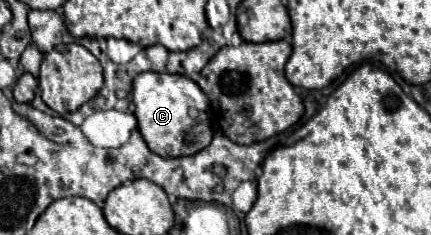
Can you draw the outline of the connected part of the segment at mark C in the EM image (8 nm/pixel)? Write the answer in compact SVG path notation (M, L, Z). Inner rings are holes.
M146 71L136 75L132 97L134 97L134 115L138 119L138 129L150 151L158 153L160 157L194 155L212 141L212 129L208 117L210 103L208 97L192 79L184 75ZM188 131L194 131L198 135L196 145L186 143Z

